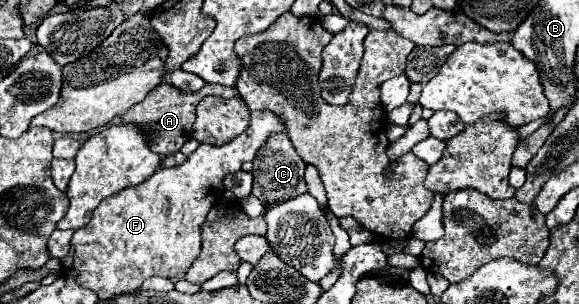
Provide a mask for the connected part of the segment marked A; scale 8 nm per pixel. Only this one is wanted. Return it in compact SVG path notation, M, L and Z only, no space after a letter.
M162 82L158 88L154 88L146 100L142 104L132 106L124 116L122 122L124 124L138 124L140 128L144 128L144 134L148 138L150 148L158 154L158 156L170 156L174 152L178 152L182 148L182 144L192 136L192 124L196 118L196 106L204 96L238 96L236 88L226 88L226 86L214 86L214 84L206 84L202 90L194 92L194 94L184 94L178 88L174 88L168 82Z

